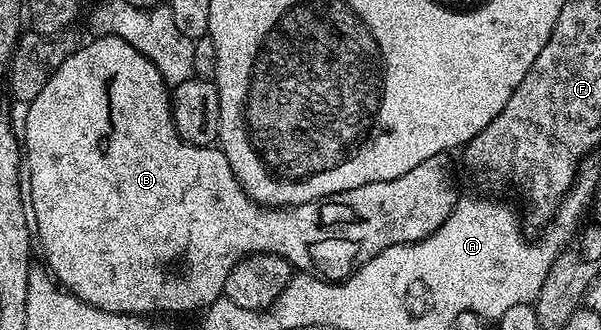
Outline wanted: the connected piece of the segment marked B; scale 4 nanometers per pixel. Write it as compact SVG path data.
M98 36L90 39L90 44L82 43L55 74L35 94L35 98L24 109L25 136L23 132L23 164L27 169L27 204L31 209L31 220L35 225L35 236L39 248L45 251L45 260L49 263L48 271L59 281L60 287L76 295L85 303L99 310L121 313L151 314L149 312L193 312L204 310L216 300L222 299L227 274L235 270L235 266L243 258L254 256L257 252L270 252L282 256L288 264L301 274L314 274L322 280L340 282L353 275L371 258L375 258L383 250L396 244L410 244L427 238L451 214L457 205L457 180L453 177L453 164L446 153L440 152L419 166L407 170L407 174L399 174L399 178L391 178L387 182L371 182L367 186L355 186L355 190L343 190L334 196L326 196L324 200L312 200L296 204L290 208L271 208L268 204L259 204L252 200L243 190L241 183L231 170L231 162L227 162L220 147L200 148L188 144L177 132L173 121L173 105L171 88L166 84L159 70L147 57L135 50L123 38L114 36Z

